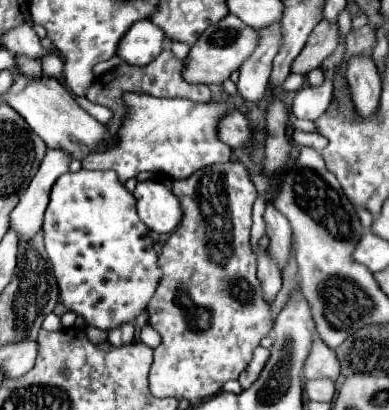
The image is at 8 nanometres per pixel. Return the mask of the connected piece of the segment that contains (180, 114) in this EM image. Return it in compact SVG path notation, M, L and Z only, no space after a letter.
M130 94L126 96L126 108L126 120L118 130L120 144L86 156L82 160L84 170L114 170L120 182L136 178L140 172L166 174L172 180L184 180L200 168L230 160L232 148L214 136L214 124L218 124L218 116L222 116L226 108L232 108L232 104L226 100L194 104L182 98Z

